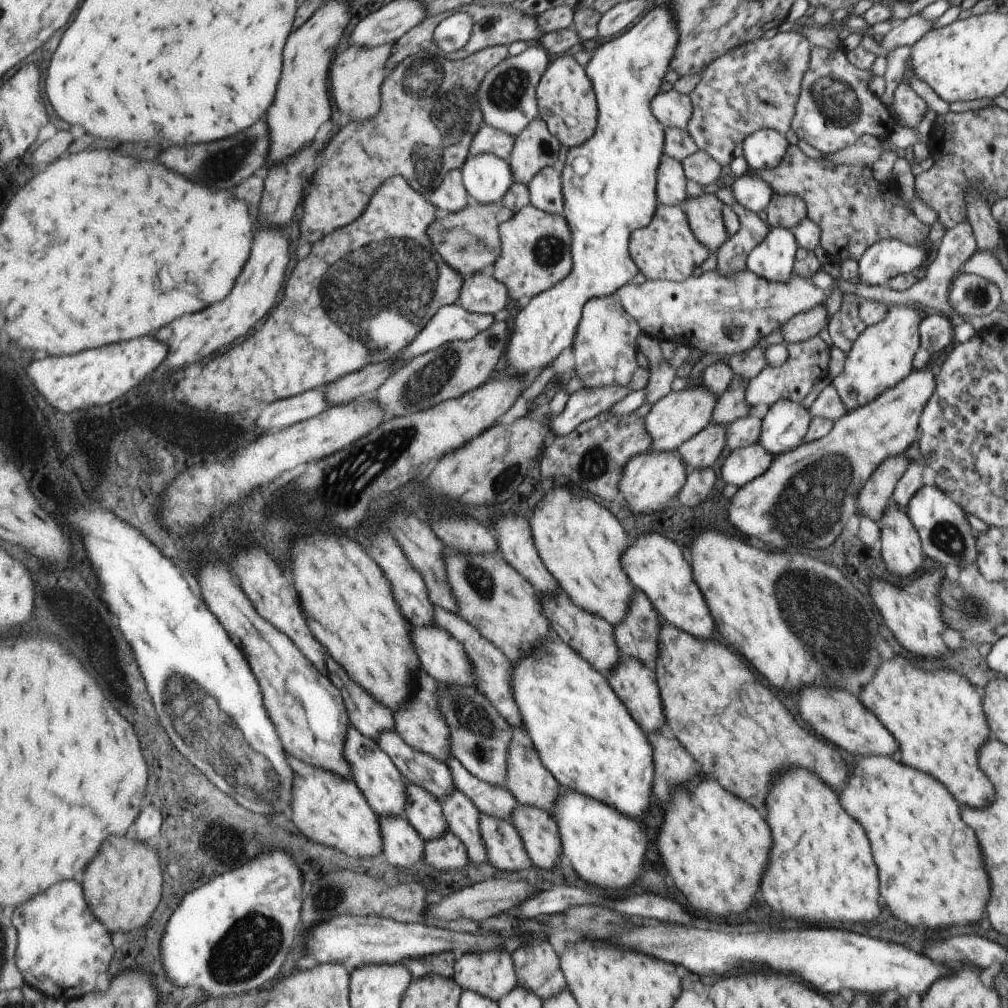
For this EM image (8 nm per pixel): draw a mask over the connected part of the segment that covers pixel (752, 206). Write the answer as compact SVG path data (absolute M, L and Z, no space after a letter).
M747 171L734 178L731 185L734 199L755 213L764 210L773 194L771 187L761 178Z

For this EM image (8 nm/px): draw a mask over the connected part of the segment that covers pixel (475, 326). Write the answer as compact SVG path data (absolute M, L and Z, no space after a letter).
M459 302L444 306L433 315L425 330L401 351L393 363L407 362L416 356L437 350L448 342L471 340L491 328L494 322L492 314L469 312Z

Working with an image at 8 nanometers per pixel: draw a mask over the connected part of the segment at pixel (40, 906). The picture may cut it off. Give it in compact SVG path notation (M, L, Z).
M77 880L51 886L33 902L19 906L13 914L13 924L19 930L17 964L27 984L46 997L66 1002L83 998L97 988L99 976L109 970L115 956L108 926L95 918Z

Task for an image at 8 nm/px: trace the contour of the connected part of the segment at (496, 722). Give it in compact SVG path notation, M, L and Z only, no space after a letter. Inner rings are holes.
M439 683L438 705L450 730L453 756L477 778L505 787L508 780L508 750L512 742L513 726L475 685Z

